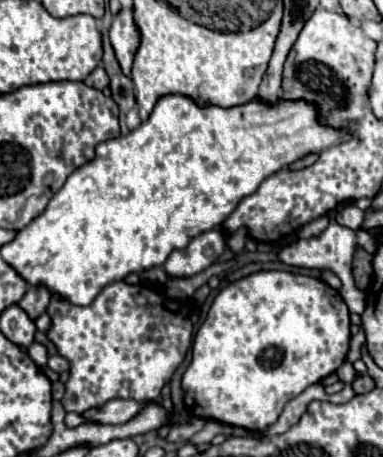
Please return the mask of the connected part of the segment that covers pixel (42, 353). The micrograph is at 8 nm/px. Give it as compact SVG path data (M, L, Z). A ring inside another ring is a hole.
M33 343L28 348L27 352L37 366L40 368L46 367L48 361L48 353L45 346L39 343Z

